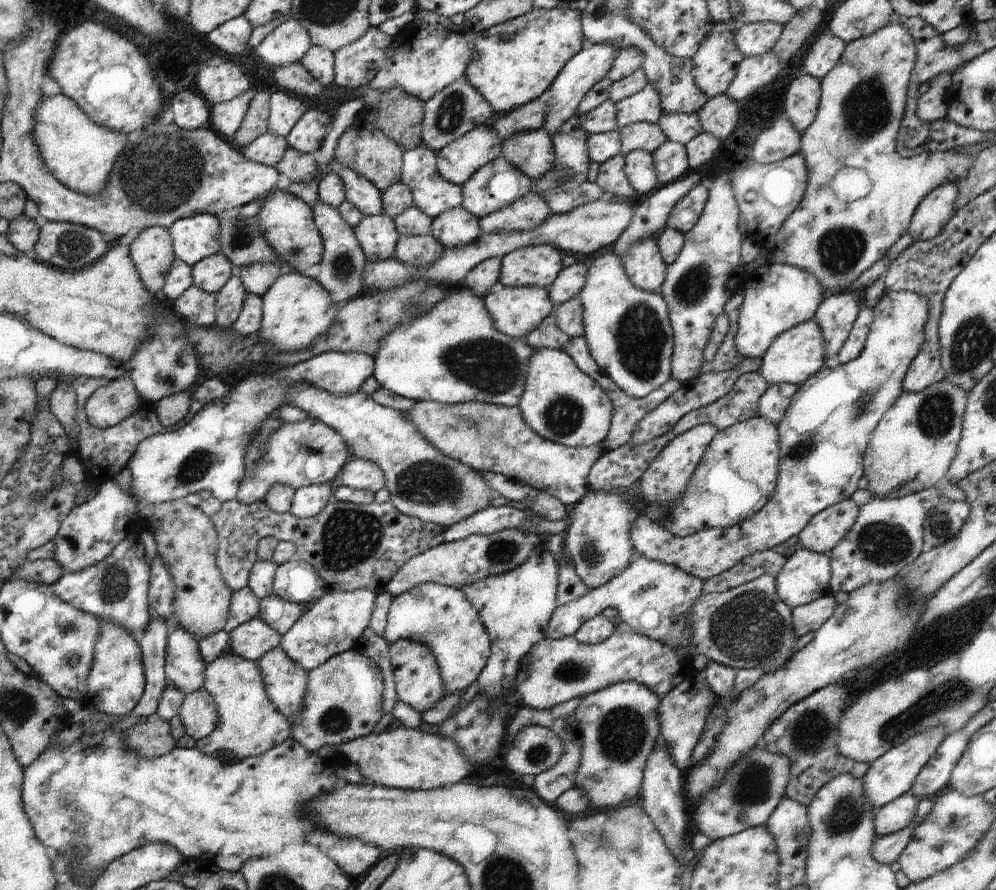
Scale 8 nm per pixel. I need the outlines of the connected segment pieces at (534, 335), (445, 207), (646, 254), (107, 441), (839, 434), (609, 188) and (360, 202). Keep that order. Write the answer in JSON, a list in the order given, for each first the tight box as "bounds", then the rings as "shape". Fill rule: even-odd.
[{"bounds":[521,309,572,351],"shape":[[[554,309],[542,322],[536,330],[532,330],[530,334],[527,334],[521,339],[526,342],[532,349],[542,350],[542,348],[561,350],[564,351],[564,346],[572,340],[572,337],[568,334],[564,334],[556,320],[554,320],[554,314],[556,310]]]},{"bounds":[401,144,463,219],"shape":[[[424,144],[418,145],[414,150],[409,150],[403,154],[401,183],[405,184],[412,192],[413,205],[419,208],[431,219],[440,216],[443,212],[448,212],[459,207],[463,203],[463,188],[444,180],[444,177],[437,169],[437,153],[432,152]]]},{"bounds":[622,237,667,295],"shape":[[[655,237],[640,238],[634,246],[630,246],[622,264],[628,280],[636,288],[660,295],[660,287],[666,280],[667,264],[662,260]]]},{"bounds":[71,376,171,485],"shape":[[[78,376],[71,380],[74,394],[76,394],[76,424],[80,426],[78,430],[78,440],[76,444],[75,453],[84,468],[85,480],[92,480],[98,485],[110,481],[118,472],[124,470],[128,460],[132,458],[132,454],[136,450],[138,443],[149,436],[156,434],[164,434],[171,430],[167,429],[157,418],[155,405],[150,401],[145,401],[140,410],[136,410],[130,418],[123,420],[118,426],[107,429],[100,429],[92,426],[88,422],[85,404],[92,393],[99,388],[106,386],[109,380],[106,378],[86,378],[86,376]]]},{"bounds":[630,291,928,580],"shape":[[[885,291],[876,306],[872,309],[874,320],[864,344],[864,350],[856,360],[846,364],[831,364],[819,370],[799,385],[792,402],[788,405],[782,420],[777,424],[780,438],[780,460],[778,482],[774,494],[749,520],[742,521],[728,528],[706,528],[696,534],[678,537],[668,532],[660,523],[640,515],[632,522],[630,542],[632,546],[648,560],[658,560],[670,566],[684,570],[686,574],[700,580],[708,580],[724,572],[744,557],[774,548],[788,538],[800,534],[808,524],[811,516],[817,512],[851,498],[858,490],[858,480],[864,475],[862,458],[868,448],[870,436],[878,426],[884,413],[896,402],[903,391],[902,382],[910,362],[918,356],[922,344],[926,342],[924,326],[928,322],[928,302],[924,296],[910,291]]]},{"bounds":[595,154,634,198],"shape":[[[620,154],[603,162],[599,166],[598,176],[595,183],[606,192],[620,196],[620,198],[631,198],[634,188],[628,182],[625,170],[625,156]]]},{"bounds":[330,159,384,215],"shape":[[[335,159],[330,160],[330,172],[338,174],[344,182],[347,201],[353,204],[363,215],[384,213],[382,193],[364,176],[342,166]]]}]

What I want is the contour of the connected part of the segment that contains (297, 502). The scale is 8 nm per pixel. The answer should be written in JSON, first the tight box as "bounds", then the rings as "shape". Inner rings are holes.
{"bounds":[289,483,333,519],"shape":[[[331,483],[297,488],[289,512],[301,519],[312,518],[332,500],[333,492]]]}

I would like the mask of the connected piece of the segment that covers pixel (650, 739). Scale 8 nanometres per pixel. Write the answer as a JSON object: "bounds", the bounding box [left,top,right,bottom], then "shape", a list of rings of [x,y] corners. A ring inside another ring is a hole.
{"bounds":[573,681,661,809],"shape":[[[636,681],[612,684],[580,700],[575,710],[575,718],[582,742],[582,758],[580,758],[580,766],[576,772],[573,788],[580,788],[582,792],[586,792],[590,805],[595,809],[618,806],[626,800],[632,800],[642,791],[643,772],[648,754],[660,741],[661,732],[657,715],[660,702],[661,697]]]}

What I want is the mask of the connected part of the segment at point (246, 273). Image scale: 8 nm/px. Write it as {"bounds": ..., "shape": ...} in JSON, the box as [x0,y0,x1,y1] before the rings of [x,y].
{"bounds":[235,262,284,296],"shape":[[[256,262],[235,271],[248,293],[264,296],[268,289],[284,274],[277,263]]]}

